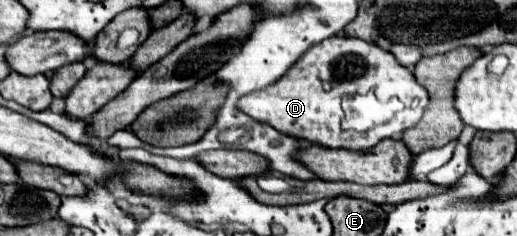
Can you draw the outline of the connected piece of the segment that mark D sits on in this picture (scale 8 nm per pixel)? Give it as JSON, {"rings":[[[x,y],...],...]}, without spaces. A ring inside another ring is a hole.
{"rings":[[[336,35],[312,45],[274,85],[268,85],[260,91],[240,97],[236,109],[252,117],[254,121],[266,123],[276,131],[296,139],[304,139],[328,149],[342,147],[352,151],[364,151],[374,147],[378,141],[386,137],[400,139],[404,129],[420,121],[426,105],[428,105],[426,89],[418,85],[418,81],[412,77],[412,71],[402,67],[392,57],[392,53],[380,49],[378,45],[366,43],[362,39]],[[370,89],[386,91],[388,97],[398,97],[404,103],[400,125],[378,125],[378,127],[370,127],[364,133],[342,131],[340,127],[342,95],[350,95],[350,97],[356,93],[362,95],[368,93]]]}

